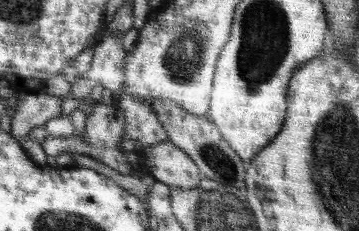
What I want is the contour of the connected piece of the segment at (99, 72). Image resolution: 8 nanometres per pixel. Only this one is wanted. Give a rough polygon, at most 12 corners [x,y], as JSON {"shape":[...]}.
{"shape":[[124,34],[96,44],[90,68],[71,83],[83,99],[95,86],[123,94]]}

